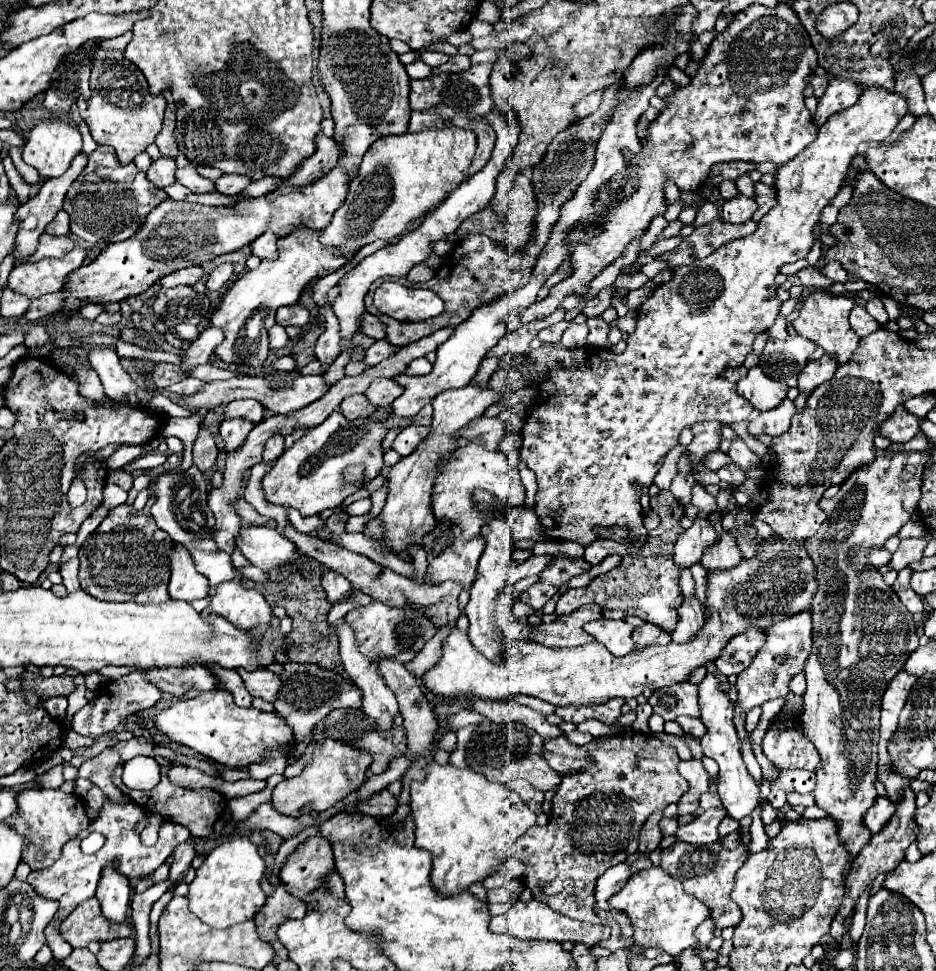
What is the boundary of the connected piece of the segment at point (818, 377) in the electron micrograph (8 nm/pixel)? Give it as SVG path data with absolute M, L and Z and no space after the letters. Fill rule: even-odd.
M824 355L820 361L812 361L808 363L802 373L798 375L798 391L800 391L800 397L794 401L796 403L796 409L802 411L802 407L806 405L806 399L812 395L812 391L822 385L826 379L832 379L834 377L834 371L836 371L836 361L830 359L828 355Z

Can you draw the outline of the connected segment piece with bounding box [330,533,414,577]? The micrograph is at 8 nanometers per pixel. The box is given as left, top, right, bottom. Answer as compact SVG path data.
M330 533L330 535L334 537L334 541L338 541L338 543L340 543L342 547L346 547L348 551L356 551L356 553L360 553L360 555L366 555L370 561L376 561L376 563L380 563L382 567L390 567L392 571L402 573L404 577L412 577L412 575L414 575L414 567L412 567L410 563L406 563L406 561L398 559L396 555L384 551L376 539L368 539L368 537L364 537L362 533L342 533L342 535L334 535L334 533Z

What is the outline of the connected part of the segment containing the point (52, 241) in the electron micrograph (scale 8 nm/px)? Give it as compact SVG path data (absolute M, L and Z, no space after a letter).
M42 233L38 251L30 257L30 263L38 261L38 259L46 259L46 257L62 257L66 251L70 251L70 247L74 247L72 237L68 237L68 235L52 237L48 233Z

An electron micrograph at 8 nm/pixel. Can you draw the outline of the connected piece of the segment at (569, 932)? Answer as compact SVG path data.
M514 901L510 905L510 909L498 917L490 919L490 931L492 933L506 933L518 939L546 939L546 941L570 941L570 943L582 943L586 947L594 947L598 945L602 939L610 937L610 927L606 925L590 925L590 923L582 923L582 921L574 921L568 917L562 917L560 913L552 911L550 907L546 907L542 901Z

